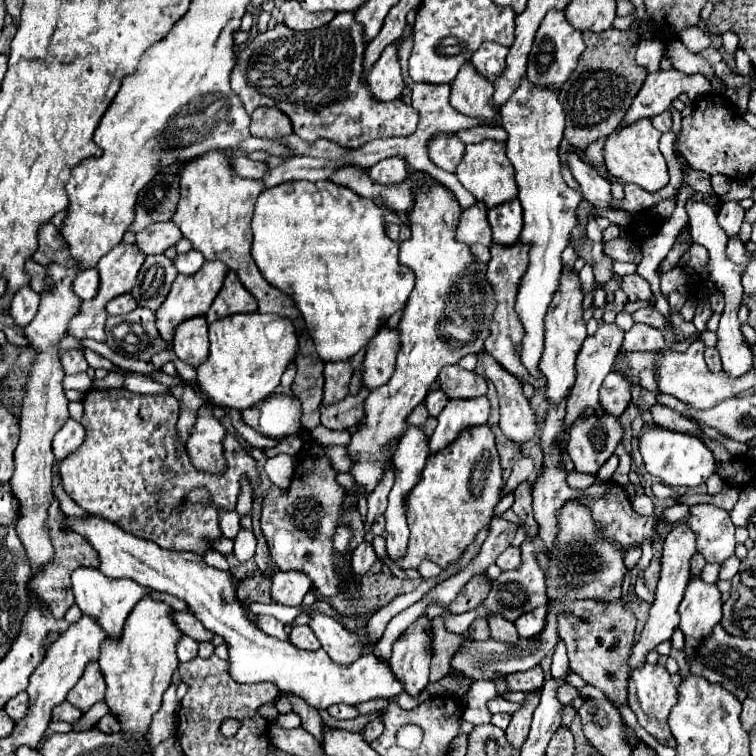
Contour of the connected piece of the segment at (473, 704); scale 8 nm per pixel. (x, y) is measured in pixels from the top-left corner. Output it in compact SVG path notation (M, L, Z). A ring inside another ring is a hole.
M473 681L464 698L466 710L462 712L462 719L472 723L474 726L490 723L492 714L486 708L486 703L492 697L490 693L498 693L491 681Z

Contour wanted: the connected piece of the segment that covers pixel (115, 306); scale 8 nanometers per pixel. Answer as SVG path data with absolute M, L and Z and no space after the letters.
M124 294L124 296L116 296L112 298L108 304L106 304L106 312L110 316L114 314L128 314L136 308L136 302L132 302L132 296L130 294Z

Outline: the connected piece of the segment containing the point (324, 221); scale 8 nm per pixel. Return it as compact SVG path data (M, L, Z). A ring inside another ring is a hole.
M330 180L280 184L264 190L254 204L252 258L268 284L296 302L316 352L324 360L352 358L374 338L396 310L404 308L414 288L414 272L398 262L398 242L390 240L386 234L388 222L404 224L392 210L384 210L372 200L360 198L352 190Z

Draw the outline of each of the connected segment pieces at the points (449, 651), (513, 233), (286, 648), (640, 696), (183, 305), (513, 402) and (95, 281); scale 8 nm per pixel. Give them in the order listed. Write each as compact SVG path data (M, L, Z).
M441 617L432 620L434 640L430 666L430 683L435 683L450 672L452 655L464 642L464 635L448 632Z
M512 202L512 206L496 206L496 210L488 210L488 222L492 228L492 242L502 246L512 246L518 242L522 230L522 210L520 202Z
M70 518L62 526L84 536L98 552L98 570L110 578L130 578L140 586L172 594L188 604L192 614L214 634L220 634L228 644L230 674L236 682L274 682L282 694L296 694L312 708L326 710L332 704L360 704L376 698L392 698L402 692L400 682L388 670L388 664L378 660L372 650L366 650L352 666L336 666L320 648L316 652L300 650L294 644L280 642L258 630L240 608L232 574L208 566L194 552L164 550L156 542L124 532L120 526L100 518Z
M644 664L644 668L638 668L630 674L630 682L628 682L628 706L634 710L640 726L644 726L644 730L652 734L660 744L670 748L676 748L676 740L668 728L668 714L670 714L670 708L676 704L676 690L680 682L682 682L680 674L672 676L660 664L656 666Z
M214 260L214 262L206 262L198 274L192 274L192 276L186 276L186 274L178 274L178 278L174 280L172 284L172 290L170 294L166 296L164 304L158 308L156 312L156 328L160 330L160 336L162 340L168 344L166 350L172 350L172 342L174 342L174 330L178 324L190 320L190 318L196 318L196 316L204 316L206 310L210 308L210 304L214 302L218 290L222 288L222 280L228 272L228 266L224 266L222 262Z
M478 352L478 362L484 368L486 378L498 390L500 402L500 430L518 444L530 440L536 432L536 416L528 398L522 394L522 386L516 376L508 374L488 352Z
M84 270L84 274L78 274L74 280L74 292L76 296L80 296L82 300L92 300L96 298L100 288L100 276L98 270Z

